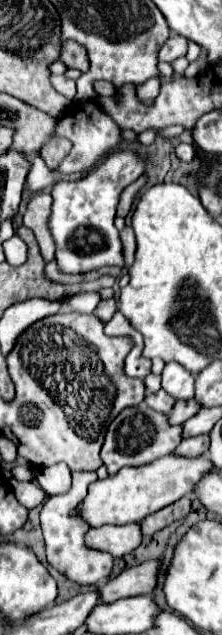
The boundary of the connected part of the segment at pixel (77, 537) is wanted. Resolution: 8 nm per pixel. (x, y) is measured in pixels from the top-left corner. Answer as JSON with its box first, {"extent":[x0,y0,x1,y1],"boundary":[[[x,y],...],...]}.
{"extent":[41,472,113,586],"boundary":[[[73,472],[73,484],[65,494],[49,496],[49,500],[41,508],[41,526],[43,526],[43,536],[47,544],[47,560],[49,564],[63,572],[69,580],[89,586],[89,584],[99,584],[109,578],[111,568],[113,568],[113,556],[101,550],[87,548],[85,544],[85,534],[89,530],[89,524],[85,524],[85,518],[79,516],[77,508],[87,496],[87,488],[91,482],[97,480],[95,472]]]}

